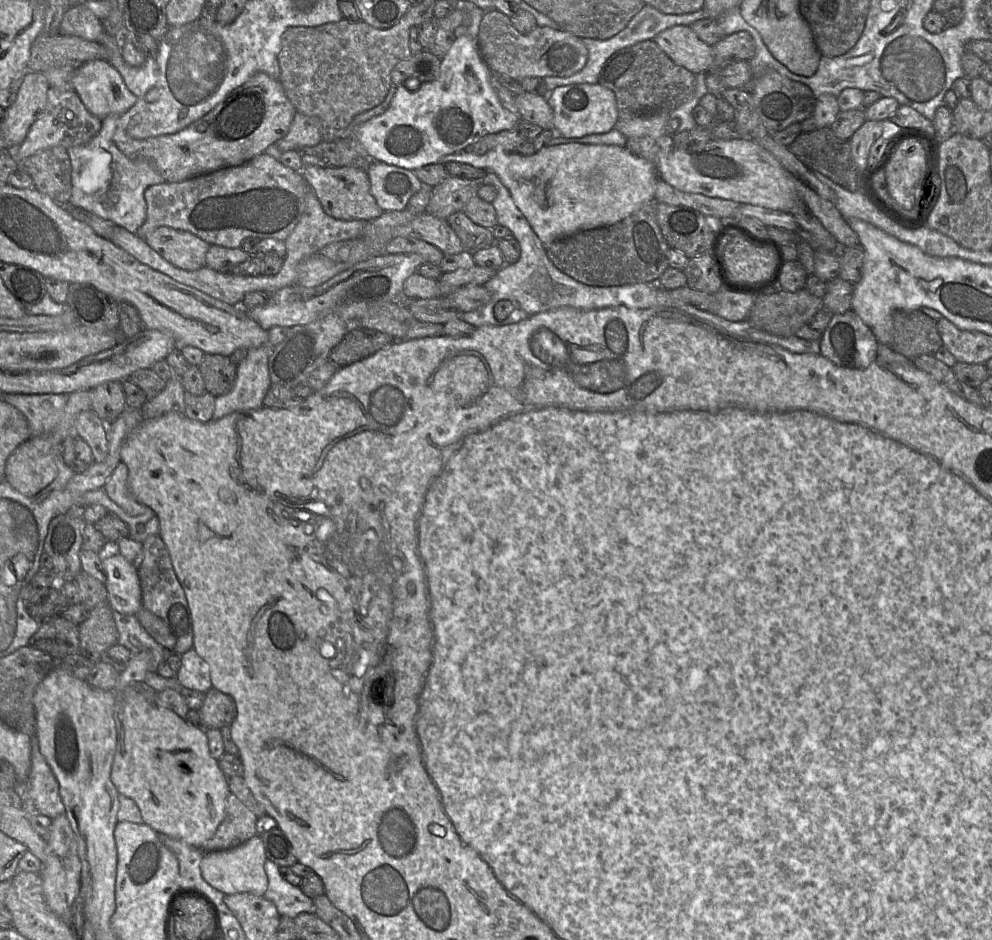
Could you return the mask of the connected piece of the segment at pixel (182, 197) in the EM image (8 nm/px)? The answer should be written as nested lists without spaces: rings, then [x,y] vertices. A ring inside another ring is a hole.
[[[261,153],[240,165],[222,168],[181,182],[164,182],[144,191],[147,214],[136,235],[145,239],[161,226],[188,231],[210,245],[238,248],[247,238],[274,238],[284,241],[295,228],[305,209],[306,193],[310,189],[301,171],[284,166],[279,160]]]

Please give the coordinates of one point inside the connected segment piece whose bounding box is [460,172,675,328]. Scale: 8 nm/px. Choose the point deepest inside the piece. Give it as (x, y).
(533, 283)

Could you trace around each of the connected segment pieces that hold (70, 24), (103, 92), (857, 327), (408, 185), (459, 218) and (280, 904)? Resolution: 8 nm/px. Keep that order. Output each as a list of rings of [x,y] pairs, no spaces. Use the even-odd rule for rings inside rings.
[[[73,4],[63,15],[59,33],[98,41],[104,32],[101,20],[84,4]]]
[[[104,59],[90,60],[77,67],[71,84],[87,110],[99,119],[104,119],[109,115],[124,114],[137,100],[136,96],[126,87],[121,74]]]
[[[851,309],[833,314],[820,339],[821,355],[842,368],[865,369],[877,359],[878,340],[872,330]]]
[[[373,161],[367,169],[370,192],[383,211],[406,209],[410,198],[423,186],[413,171]]]
[[[463,211],[451,214],[446,220],[459,237],[463,251],[473,253],[495,244],[491,229],[475,224]]]
[[[266,859],[264,867],[268,877],[264,897],[275,904],[280,916],[294,919],[300,913],[314,913],[314,900],[306,896],[300,886],[294,886],[283,879],[277,864]]]

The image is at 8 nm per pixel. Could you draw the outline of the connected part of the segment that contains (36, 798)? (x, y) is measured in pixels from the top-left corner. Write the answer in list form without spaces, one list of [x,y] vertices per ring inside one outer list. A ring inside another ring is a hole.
[[[37,736],[31,738],[31,770],[26,781],[27,796],[31,798],[37,811],[51,819],[65,814],[65,806],[59,793],[59,784],[45,758],[39,749]]]

